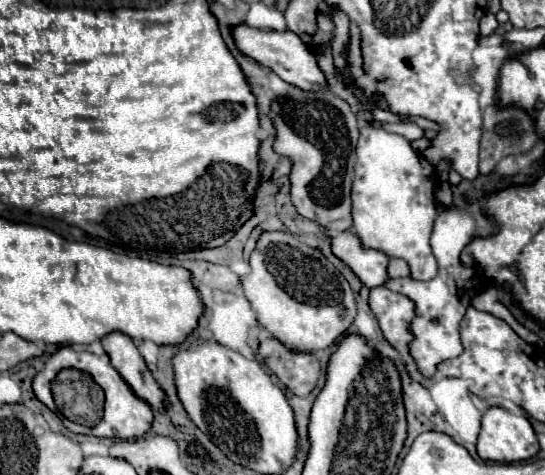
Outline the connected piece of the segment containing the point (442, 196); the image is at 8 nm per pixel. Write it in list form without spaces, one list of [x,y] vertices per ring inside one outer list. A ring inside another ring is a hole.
[[[443,183],[443,185],[437,189],[435,197],[437,197],[437,201],[439,201],[443,207],[449,207],[449,205],[453,203],[453,195],[451,195],[451,187],[449,187],[449,183]]]

